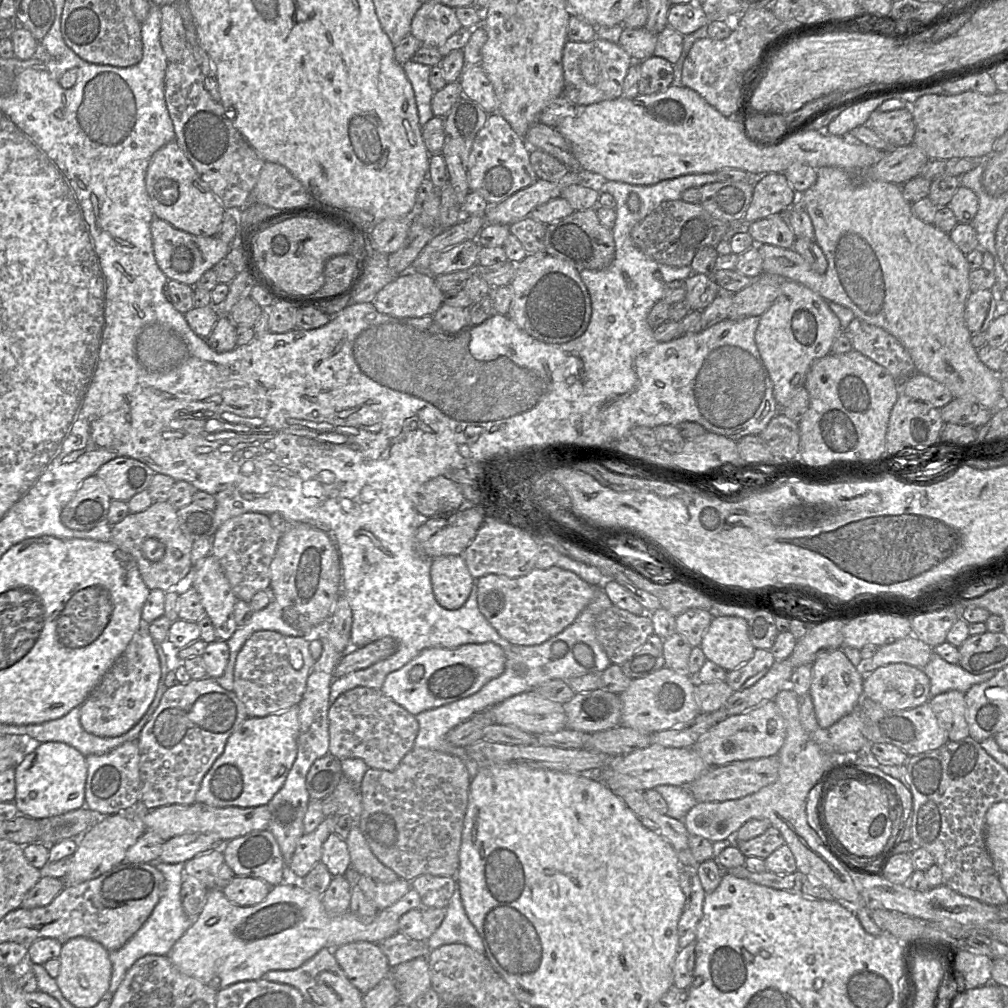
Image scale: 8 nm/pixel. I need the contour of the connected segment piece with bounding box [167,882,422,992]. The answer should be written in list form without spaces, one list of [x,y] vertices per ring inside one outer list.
[[[300,882],[271,887],[265,900],[252,906],[238,906],[226,898],[222,889],[214,888],[207,891],[206,904],[202,912],[173,945],[167,957],[181,973],[197,979],[218,992],[241,981],[261,979],[273,970],[296,969],[323,948],[334,950],[342,945],[357,941],[379,943],[398,933],[399,919],[403,914],[421,907],[419,894],[411,888],[396,903],[379,910],[371,923],[364,923],[350,911],[341,915],[329,914],[322,904],[321,897],[309,892]]]

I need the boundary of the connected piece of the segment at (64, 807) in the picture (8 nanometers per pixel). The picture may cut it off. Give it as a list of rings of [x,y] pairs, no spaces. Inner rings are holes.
[[[63,742],[41,743],[31,753],[23,756],[14,768],[14,803],[20,815],[39,820],[85,806],[86,756],[74,747]]]

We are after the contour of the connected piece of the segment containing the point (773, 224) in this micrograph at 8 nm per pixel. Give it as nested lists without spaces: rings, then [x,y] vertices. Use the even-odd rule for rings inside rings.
[[[775,214],[747,225],[747,231],[755,244],[770,244],[781,248],[792,248],[796,236],[785,214]]]

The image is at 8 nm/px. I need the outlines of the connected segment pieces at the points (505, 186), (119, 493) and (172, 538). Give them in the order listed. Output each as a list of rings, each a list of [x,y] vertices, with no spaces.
[[[499,113],[490,114],[485,125],[477,133],[472,145],[468,172],[470,191],[479,193],[489,205],[496,205],[519,190],[534,184],[538,177],[530,164],[530,151],[531,148],[524,139],[513,131],[508,122]]]
[[[116,457],[103,464],[97,475],[114,500],[128,501],[135,494],[147,490],[155,472],[134,458]]]
[[[168,501],[153,502],[146,510],[129,513],[111,527],[111,542],[135,559],[141,577],[150,590],[167,592],[175,589],[192,570],[193,541],[182,532],[177,511]]]

